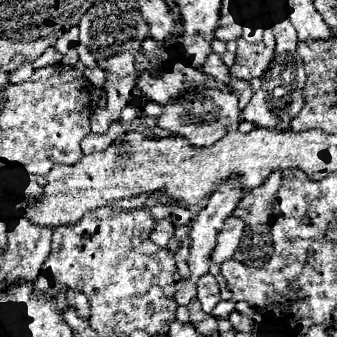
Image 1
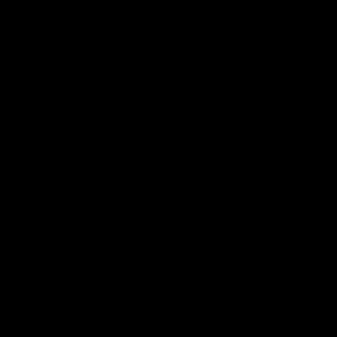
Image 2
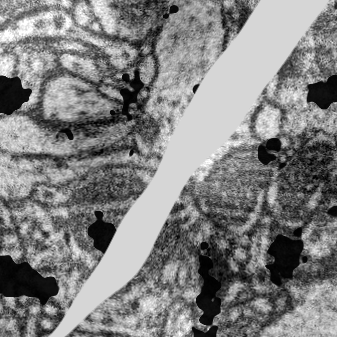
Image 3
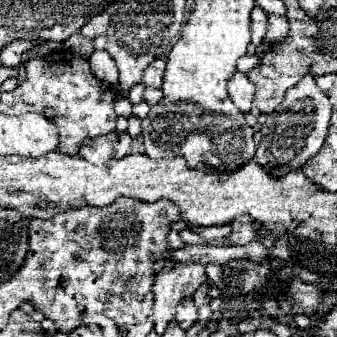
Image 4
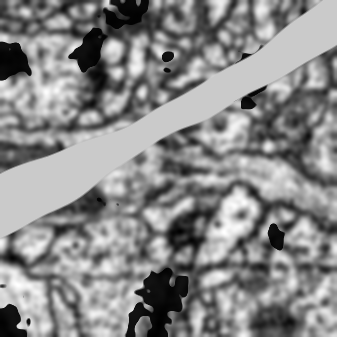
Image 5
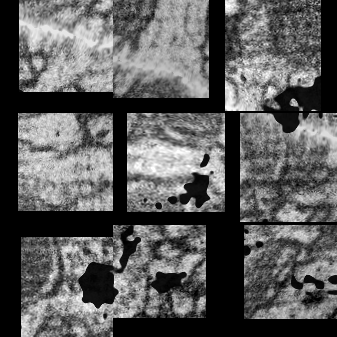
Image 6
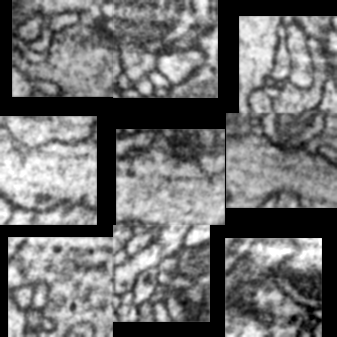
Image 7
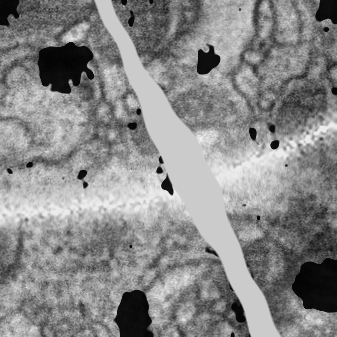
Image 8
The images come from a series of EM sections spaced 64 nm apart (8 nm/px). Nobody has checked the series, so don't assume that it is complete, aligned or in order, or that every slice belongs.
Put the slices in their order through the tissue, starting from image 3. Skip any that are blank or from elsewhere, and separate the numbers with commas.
3, 6, 4, 8, 7, 1, 5

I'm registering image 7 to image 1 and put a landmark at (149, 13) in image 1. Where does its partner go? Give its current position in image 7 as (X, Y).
(195, 8)

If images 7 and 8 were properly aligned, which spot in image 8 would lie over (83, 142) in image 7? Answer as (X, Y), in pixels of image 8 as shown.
(66, 158)

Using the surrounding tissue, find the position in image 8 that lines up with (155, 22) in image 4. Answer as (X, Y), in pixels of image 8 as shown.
(150, 21)

